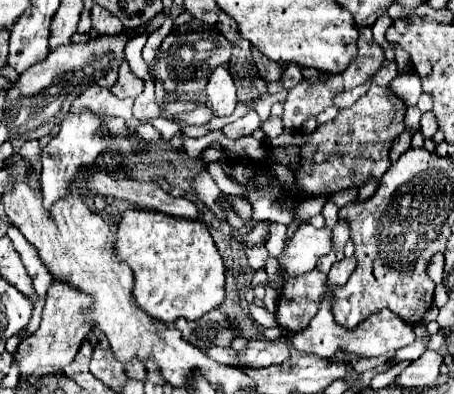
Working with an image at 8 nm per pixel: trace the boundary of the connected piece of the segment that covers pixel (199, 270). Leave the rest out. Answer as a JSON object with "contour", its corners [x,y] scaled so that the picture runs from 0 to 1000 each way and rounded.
{"contour":[[[280,530],[258,571],[253,596],[253,647],[289,678],[297,698],[293,754],[315,794],[359,815],[363,825],[381,825],[394,805],[416,815],[447,805],[465,784],[478,784],[496,759],[496,673],[469,617],[469,602],[456,586],[456,571],[421,556],[377,551],[333,530]]]}

